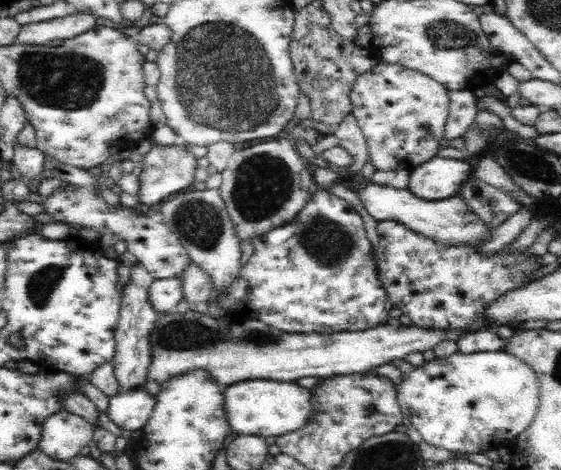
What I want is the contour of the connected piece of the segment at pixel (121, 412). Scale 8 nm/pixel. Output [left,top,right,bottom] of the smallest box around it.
[105,388,154,432]

